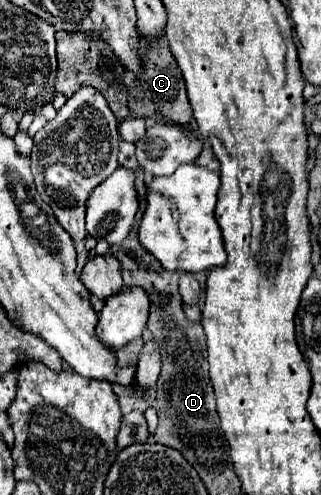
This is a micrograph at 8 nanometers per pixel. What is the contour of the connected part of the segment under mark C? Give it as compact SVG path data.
M56 32L56 52L58 52L58 74L54 90L70 98L80 86L92 86L96 90L106 90L104 98L118 120L124 118L154 118L160 122L162 118L172 124L188 126L192 122L192 106L186 96L186 84L182 72L170 54L166 40L158 40L154 44L140 44L138 54L142 62L142 72L136 76L128 72L116 54L100 40L100 36L82 34L82 32Z

